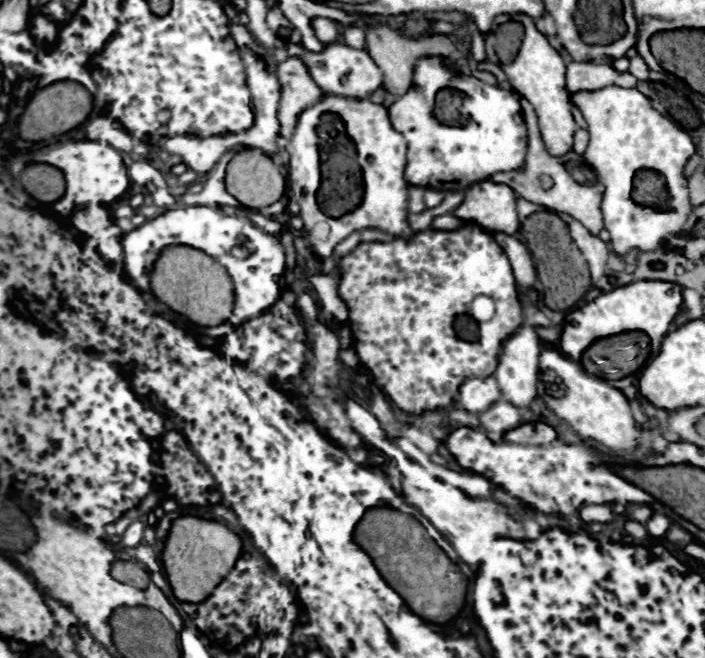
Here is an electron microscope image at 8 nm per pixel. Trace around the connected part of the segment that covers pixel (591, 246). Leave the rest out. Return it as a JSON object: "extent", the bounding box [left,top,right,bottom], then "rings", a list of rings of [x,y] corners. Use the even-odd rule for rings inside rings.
{"extent":[562,215,610,283],"rings":[[[562,215],[562,219],[568,223],[574,243],[584,253],[584,257],[590,265],[592,281],[596,283],[598,279],[604,277],[604,271],[606,271],[606,261],[608,261],[608,253],[610,253],[608,245],[604,241],[600,241],[596,235],[592,235],[580,221],[572,219],[570,215]]]}

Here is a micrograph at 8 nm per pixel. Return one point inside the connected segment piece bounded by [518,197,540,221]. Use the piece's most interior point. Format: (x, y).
(525, 207)

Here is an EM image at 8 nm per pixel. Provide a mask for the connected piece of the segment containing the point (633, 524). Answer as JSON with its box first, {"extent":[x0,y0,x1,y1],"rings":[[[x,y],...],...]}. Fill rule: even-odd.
{"extent":[624,519,644,541],"rings":[[[626,519],[624,531],[626,531],[628,535],[632,535],[636,541],[644,541],[644,525],[642,525],[642,523],[638,523],[638,521],[634,521],[634,519]]]}

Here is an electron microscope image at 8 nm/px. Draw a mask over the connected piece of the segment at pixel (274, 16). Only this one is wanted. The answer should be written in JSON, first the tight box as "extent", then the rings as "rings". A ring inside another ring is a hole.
{"extent":[268,9,290,33],"rings":[[[270,9],[270,11],[268,11],[268,25],[270,25],[270,29],[272,29],[274,33],[278,33],[280,27],[290,27],[288,19],[284,17],[284,13],[282,13],[280,9]]]}

